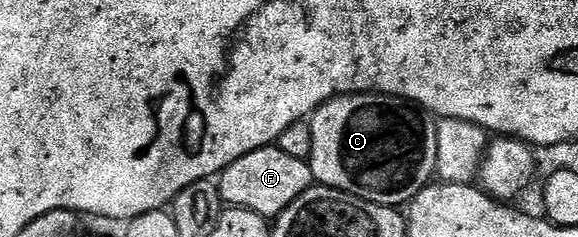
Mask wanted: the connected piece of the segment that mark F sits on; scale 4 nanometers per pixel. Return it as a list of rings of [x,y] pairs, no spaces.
[[[278,146],[259,148],[226,166],[219,173],[220,196],[225,205],[245,208],[265,218],[281,216],[307,188],[313,187],[311,163],[307,160],[290,158]]]

